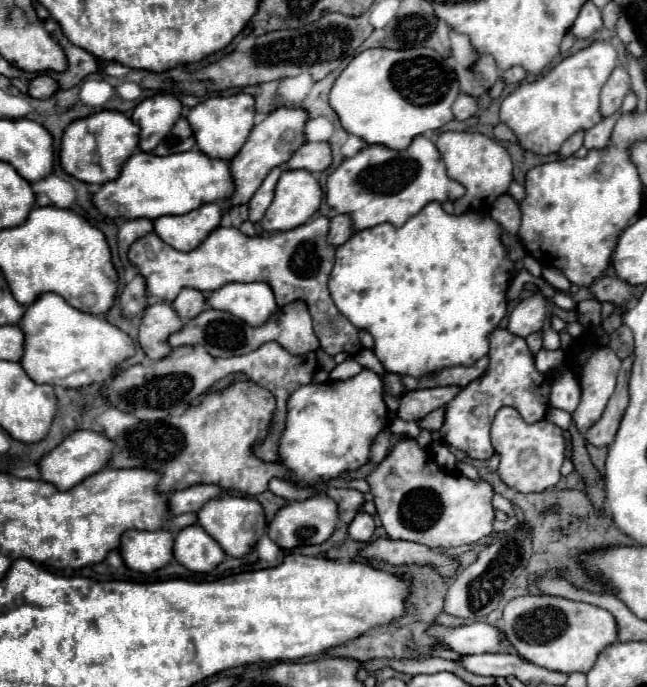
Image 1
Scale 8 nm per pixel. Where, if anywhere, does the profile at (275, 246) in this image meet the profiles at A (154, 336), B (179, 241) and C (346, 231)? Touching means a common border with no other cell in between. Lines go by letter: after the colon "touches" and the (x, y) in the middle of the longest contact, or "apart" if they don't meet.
A: touches (164, 301)
B: touches (178, 249)
C: touches (327, 235)

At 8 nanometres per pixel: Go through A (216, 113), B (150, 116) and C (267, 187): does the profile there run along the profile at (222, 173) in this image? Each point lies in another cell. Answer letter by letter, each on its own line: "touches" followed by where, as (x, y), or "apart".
A: touches (211, 155)
B: touches (145, 151)
C: apart

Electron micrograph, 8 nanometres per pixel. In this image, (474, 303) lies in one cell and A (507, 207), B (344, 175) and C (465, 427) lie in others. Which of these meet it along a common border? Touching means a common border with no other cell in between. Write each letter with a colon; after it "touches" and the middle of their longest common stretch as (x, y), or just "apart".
A: touches (496, 221)
B: touches (404, 223)
C: touches (489, 340)

